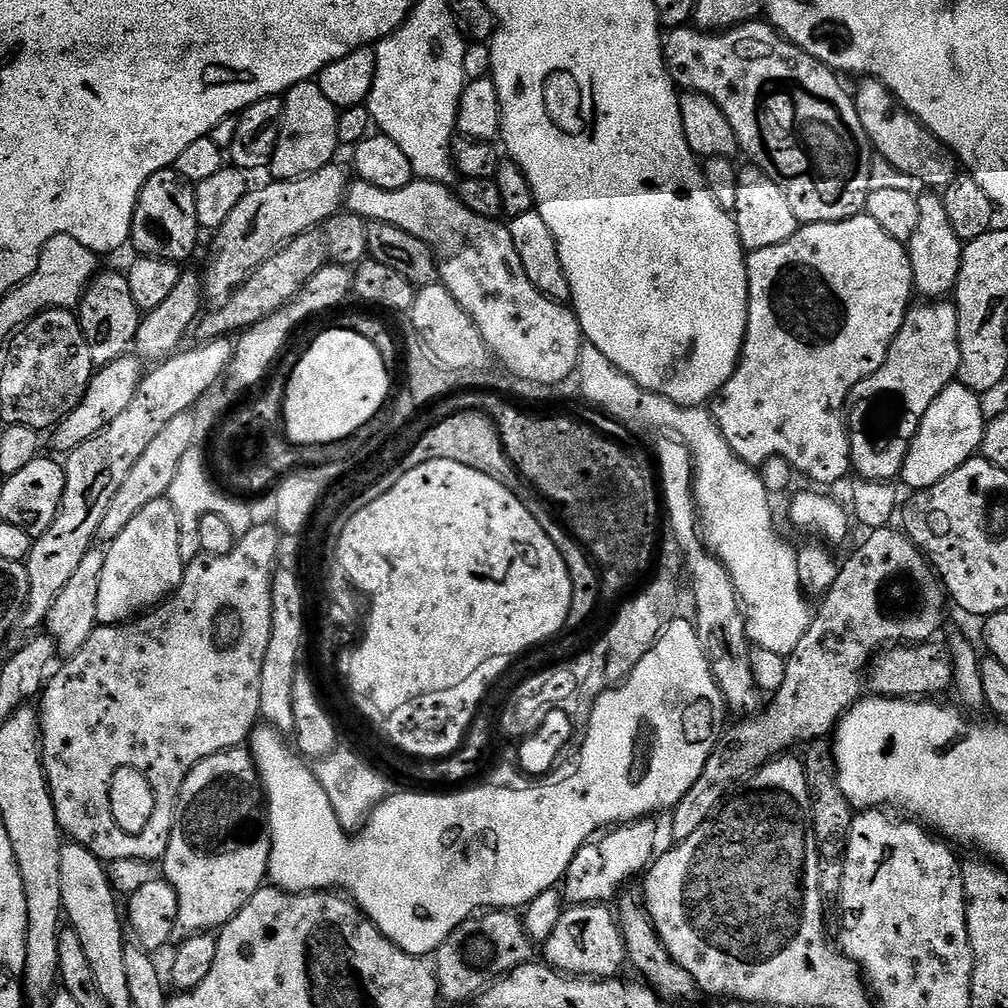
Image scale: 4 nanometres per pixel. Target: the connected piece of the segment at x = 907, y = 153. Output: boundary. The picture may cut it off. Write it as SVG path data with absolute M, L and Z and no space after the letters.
M871 78L861 79L857 84L860 85L854 91L856 113L875 155L890 162L890 166L902 174L914 178L917 185L924 187L925 184L928 187L925 189L943 190L951 186L958 175L958 161L948 147L915 116L899 107L884 84Z

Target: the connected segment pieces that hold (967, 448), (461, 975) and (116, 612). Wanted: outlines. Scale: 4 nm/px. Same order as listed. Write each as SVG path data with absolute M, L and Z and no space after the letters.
M953 382L946 386L946 390L942 390L942 394L938 394L938 398L934 398L934 402L930 402L930 410L926 410L918 426L918 434L914 434L899 474L905 486L912 488L908 490L929 488L942 482L942 478L958 470L958 466L973 459L981 451L986 415L980 400L981 397L966 385Z
M488 910L483 914L477 914L465 924L460 924L442 942L442 946L434 953L434 971L436 973L436 983L441 997L448 1000L472 1000L475 1001L491 984L495 984L502 976L507 976L518 966L529 963L533 959L532 950L534 943L526 934L524 921L515 911L512 910Z
M165 498L150 502L150 506L142 506L142 510L134 514L134 522L130 522L130 526L126 526L126 530L107 545L98 586L97 625L123 624L167 600L184 580L185 563L178 550L178 518L170 501Z

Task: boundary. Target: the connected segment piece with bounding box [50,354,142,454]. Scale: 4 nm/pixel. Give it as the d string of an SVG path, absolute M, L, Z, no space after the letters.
M132 354L119 356L114 362L99 369L93 375L92 381L88 383L88 389L82 402L78 406L74 406L74 410L70 410L70 414L65 420L60 421L55 428L51 429L50 436L52 436L53 446L61 454L67 454L78 446L82 446L82 442L94 438L94 434L98 434L106 426L110 426L110 422L114 422L114 418L118 418L118 414L122 414L122 410L126 410L126 406L130 406L137 390L140 389L141 379L141 361Z

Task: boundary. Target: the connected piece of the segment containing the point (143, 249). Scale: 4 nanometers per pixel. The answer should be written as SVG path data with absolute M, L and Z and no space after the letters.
M175 170L156 172L138 194L132 215L131 247L136 247L140 256L185 262L191 258L200 235L202 229L196 214L195 187Z

